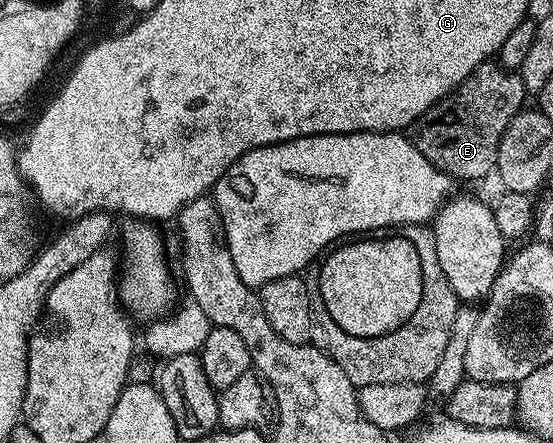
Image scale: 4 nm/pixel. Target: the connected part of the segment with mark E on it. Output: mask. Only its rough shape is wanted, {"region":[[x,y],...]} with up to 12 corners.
{"region":[[483,62],[411,126],[440,173],[477,181],[526,104],[520,72]]}

